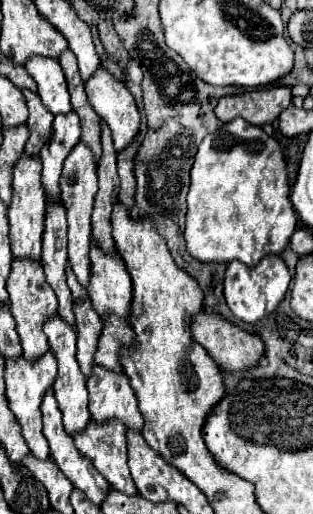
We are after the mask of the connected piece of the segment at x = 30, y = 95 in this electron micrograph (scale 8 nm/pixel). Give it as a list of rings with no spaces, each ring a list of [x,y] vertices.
[[[24,92],[26,104],[28,104],[28,130],[30,130],[30,140],[26,144],[26,154],[28,156],[36,156],[44,144],[44,140],[48,140],[50,136],[50,128],[52,128],[52,120],[54,116],[42,106],[40,98],[34,92]]]

